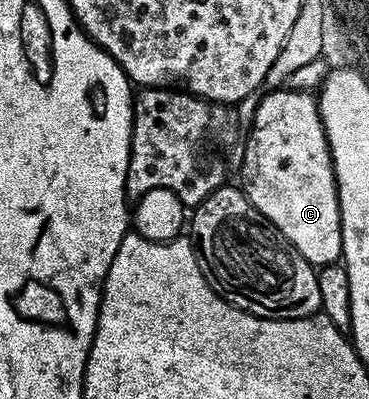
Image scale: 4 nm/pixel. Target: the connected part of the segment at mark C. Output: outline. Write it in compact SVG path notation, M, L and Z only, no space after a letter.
M269 90L267 92L268 96L265 99L261 98L257 102L256 111L250 120L252 132L248 135L248 148L244 151L244 183L242 182L242 190L254 205L254 209L258 209L258 213L262 213L262 217L266 217L273 223L282 233L282 237L286 237L286 241L290 241L290 245L294 249L298 249L298 253L302 253L302 257L306 257L308 263L319 269L326 266L327 263L337 262L342 256L342 229L340 228L340 202L338 201L338 193L336 192L336 174L332 168L332 154L328 148L328 138L320 120L317 96L315 94L307 95L304 91L288 90Z

